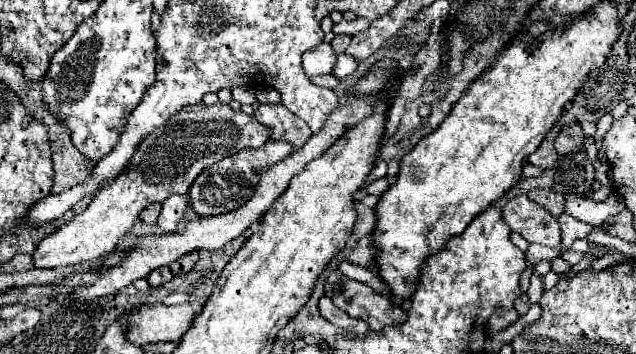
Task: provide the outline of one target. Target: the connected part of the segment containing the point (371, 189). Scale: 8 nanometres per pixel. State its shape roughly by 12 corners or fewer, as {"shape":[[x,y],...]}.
{"shape":[[388,178],[374,180],[366,184],[364,190],[368,194],[380,196],[390,188]]}

